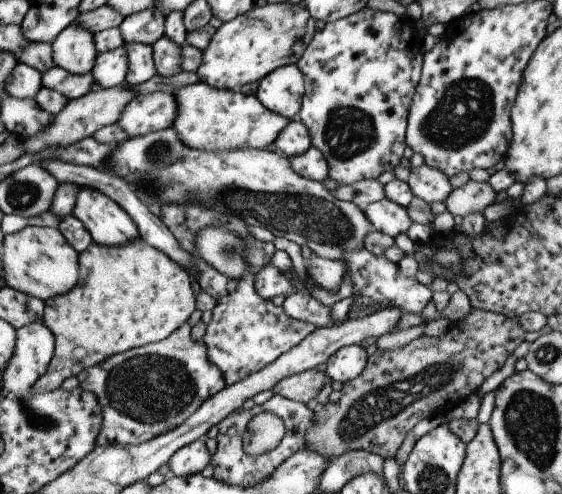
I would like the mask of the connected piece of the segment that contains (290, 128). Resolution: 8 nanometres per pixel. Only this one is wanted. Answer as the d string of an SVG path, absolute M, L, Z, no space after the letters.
M297 117L287 122L273 142L273 149L287 158L303 154L309 147L307 129Z

